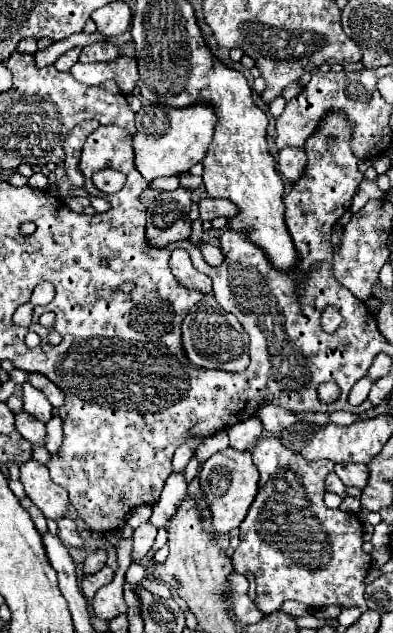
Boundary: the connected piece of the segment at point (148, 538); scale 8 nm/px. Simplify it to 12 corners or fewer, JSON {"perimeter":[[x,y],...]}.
{"perimeter":[[150,522],[134,532],[132,560],[140,562],[154,544],[156,528]]}

